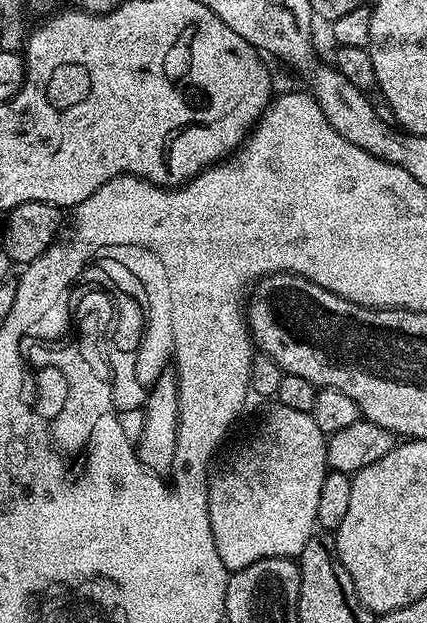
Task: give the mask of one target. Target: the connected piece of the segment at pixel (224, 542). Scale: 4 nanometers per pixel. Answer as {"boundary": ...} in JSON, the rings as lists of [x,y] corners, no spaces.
{"boundary":[[[279,407],[277,413],[279,420],[276,423],[267,423],[263,427],[263,436],[259,443],[263,446],[263,451],[239,451],[219,472],[212,474],[209,479],[209,525],[213,529],[213,545],[217,545],[217,557],[227,566],[228,572],[234,573],[253,565],[262,559],[286,559],[288,557],[298,557],[305,549],[305,545],[311,540],[311,536],[316,534],[317,524],[317,501],[321,498],[321,481],[325,481],[328,473],[327,465],[327,443],[324,433],[317,429],[317,421],[313,421],[310,413],[298,411],[297,409],[285,409]]]}

